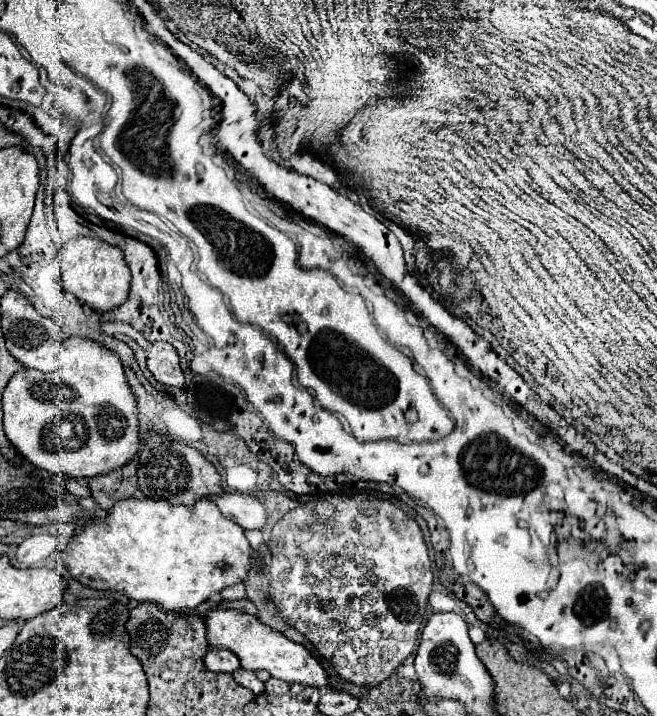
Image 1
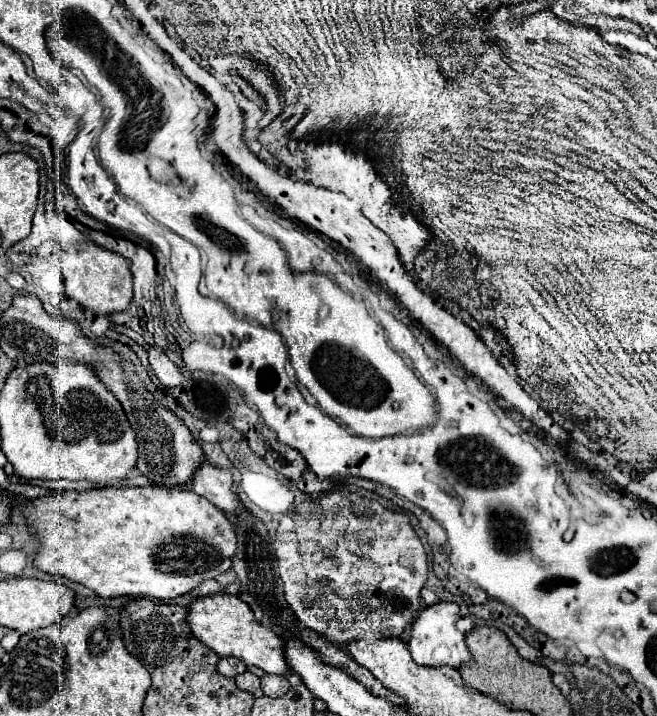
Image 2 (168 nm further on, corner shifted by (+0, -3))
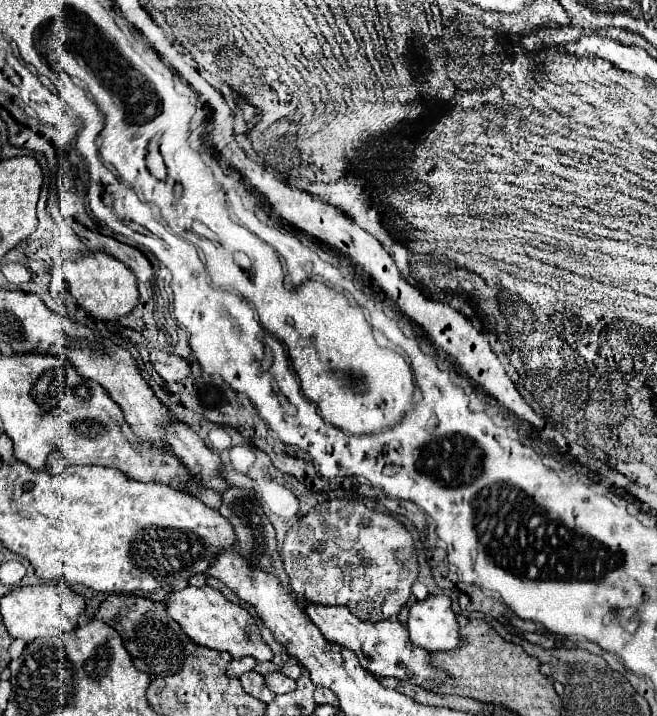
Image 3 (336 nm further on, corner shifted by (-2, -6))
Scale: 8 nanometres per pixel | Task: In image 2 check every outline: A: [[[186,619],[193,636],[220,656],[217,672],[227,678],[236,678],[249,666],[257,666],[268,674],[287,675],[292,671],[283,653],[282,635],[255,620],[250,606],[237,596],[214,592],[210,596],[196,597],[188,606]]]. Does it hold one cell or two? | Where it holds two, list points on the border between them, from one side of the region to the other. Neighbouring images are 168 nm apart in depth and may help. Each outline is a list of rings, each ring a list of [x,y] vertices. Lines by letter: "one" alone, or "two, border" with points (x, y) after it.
A: two, border (220, 658), (225, 656), (239, 657), (248, 666)

